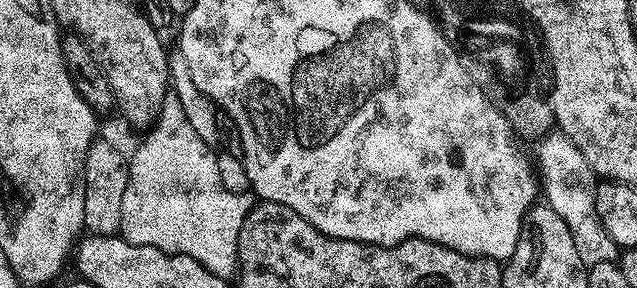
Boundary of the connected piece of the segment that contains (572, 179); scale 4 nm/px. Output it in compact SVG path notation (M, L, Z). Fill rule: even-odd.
M563 133L545 135L539 140L538 146L540 148L536 151L534 167L538 172L543 198L548 207L554 209L554 213L558 213L562 221L566 221L566 229L570 229L570 237L574 237L578 257L582 257L582 261L589 268L599 263L613 262L617 258L618 248L606 233L602 221L598 221L598 209L594 209L598 176L590 161L586 161L582 149L578 149L578 145L574 145L574 141L570 141L570 137Z

